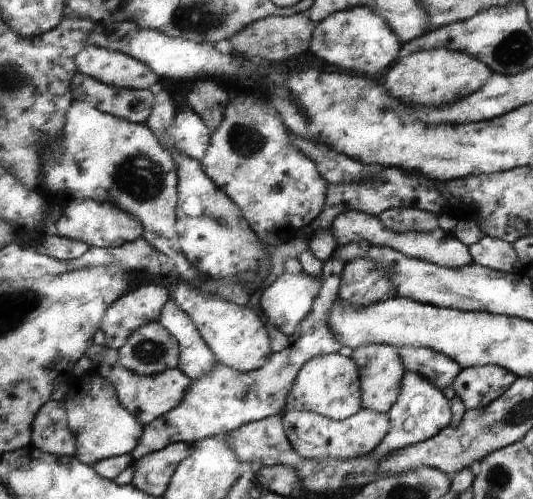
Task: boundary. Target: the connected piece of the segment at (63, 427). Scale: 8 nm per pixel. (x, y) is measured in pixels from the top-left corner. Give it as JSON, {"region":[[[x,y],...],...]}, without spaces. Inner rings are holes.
{"region":[[[51,400],[38,411],[31,444],[48,454],[74,456],[78,453],[78,441],[69,427],[62,401]]]}

